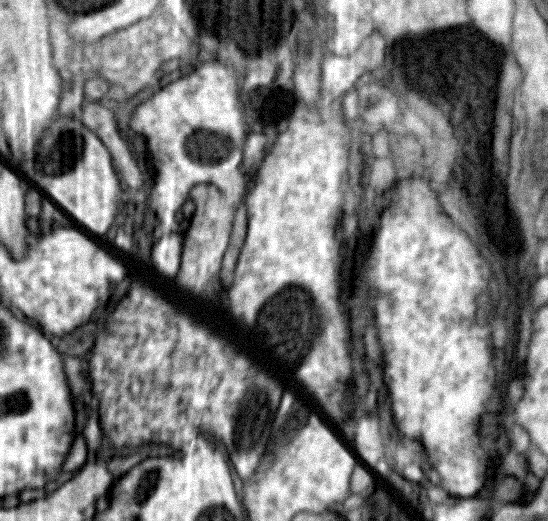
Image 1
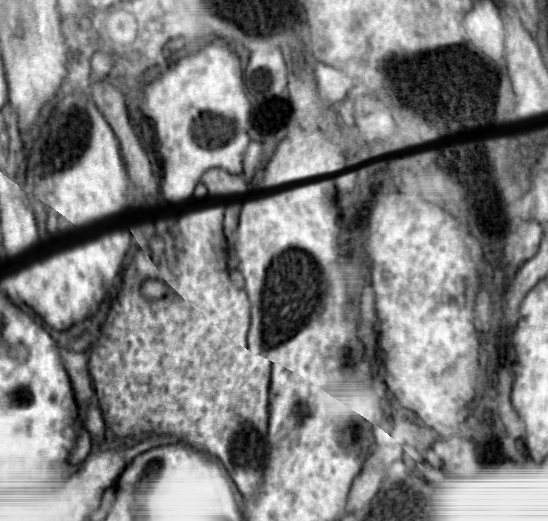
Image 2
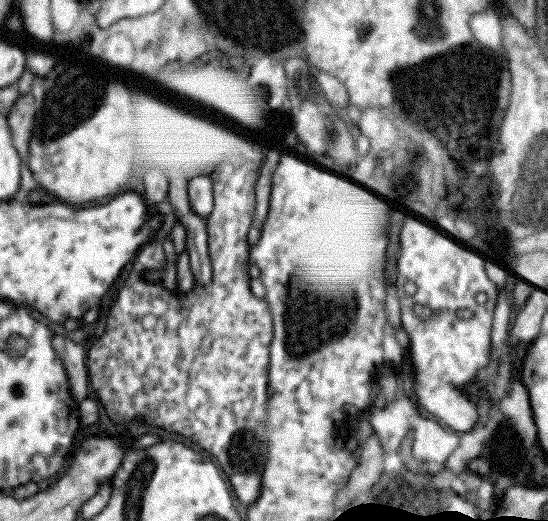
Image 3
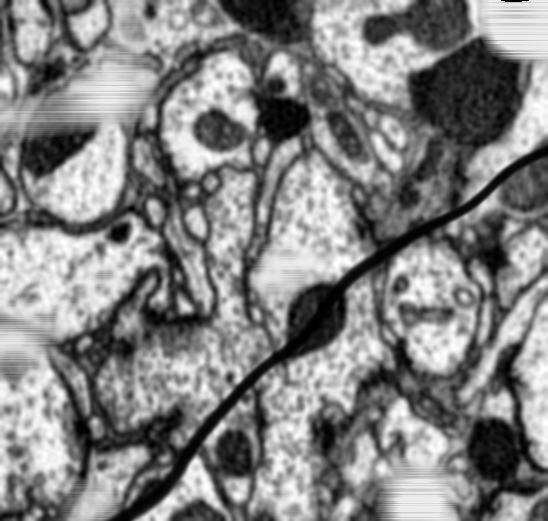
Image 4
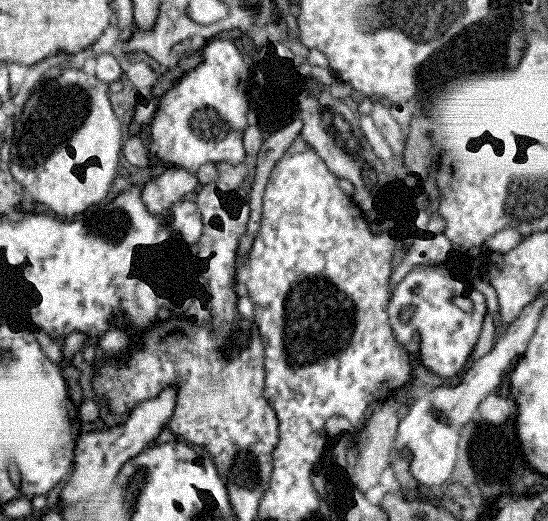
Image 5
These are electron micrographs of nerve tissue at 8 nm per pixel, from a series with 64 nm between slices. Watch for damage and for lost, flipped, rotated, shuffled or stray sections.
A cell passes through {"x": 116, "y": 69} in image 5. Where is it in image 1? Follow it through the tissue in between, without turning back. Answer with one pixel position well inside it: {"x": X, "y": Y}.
{"x": 97, "y": 89}

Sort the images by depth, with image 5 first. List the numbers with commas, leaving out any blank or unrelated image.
5, 4, 3, 2, 1

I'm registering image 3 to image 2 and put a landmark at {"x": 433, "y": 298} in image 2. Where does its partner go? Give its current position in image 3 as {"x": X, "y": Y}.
{"x": 454, "y": 314}

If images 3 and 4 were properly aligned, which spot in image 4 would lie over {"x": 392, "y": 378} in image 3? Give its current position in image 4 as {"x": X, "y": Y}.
{"x": 378, "y": 381}

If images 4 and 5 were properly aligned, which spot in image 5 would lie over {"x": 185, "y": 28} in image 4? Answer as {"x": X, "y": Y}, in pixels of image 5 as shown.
{"x": 180, "y": 22}

